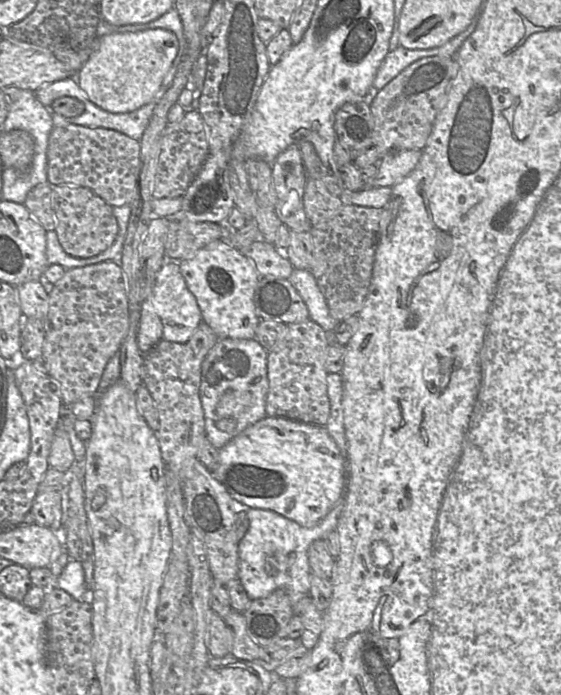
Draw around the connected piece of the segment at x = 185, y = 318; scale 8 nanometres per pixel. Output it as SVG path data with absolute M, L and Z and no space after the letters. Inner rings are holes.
M166 261L157 273L151 292L152 305L163 325L163 339L171 342L186 343L202 322L200 308L194 295L187 288L179 265Z

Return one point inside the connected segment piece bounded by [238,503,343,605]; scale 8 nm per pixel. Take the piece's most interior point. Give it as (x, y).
(273, 554)

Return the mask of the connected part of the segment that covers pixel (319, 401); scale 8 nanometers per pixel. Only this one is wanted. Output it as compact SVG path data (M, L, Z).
M311 319L287 324L283 339L267 351L268 393L266 414L325 426L330 415L325 368L328 347L326 332Z

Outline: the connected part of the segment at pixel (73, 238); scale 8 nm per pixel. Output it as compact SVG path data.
M52 186L55 230L64 251L77 258L96 256L110 247L118 234L113 207L92 190L81 186Z

